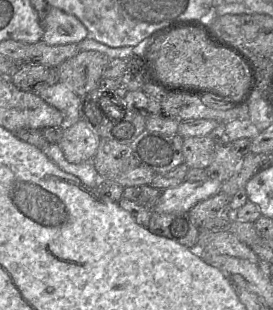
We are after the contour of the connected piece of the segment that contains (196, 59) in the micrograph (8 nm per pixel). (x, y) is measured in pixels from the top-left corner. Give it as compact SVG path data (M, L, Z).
M199 28L174 30L158 40L155 48L157 74L167 83L206 87L232 100L244 99L254 86L255 76L250 65L229 49L213 45Z

